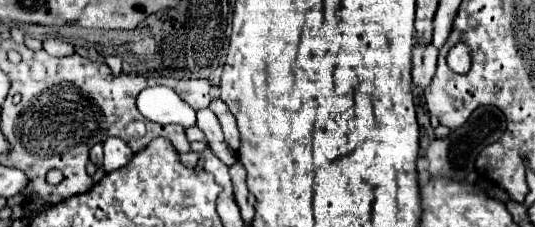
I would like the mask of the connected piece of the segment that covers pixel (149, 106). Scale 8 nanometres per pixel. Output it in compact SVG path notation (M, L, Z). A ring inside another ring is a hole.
M147 87L137 97L139 113L157 123L177 123L183 127L195 125L195 111L185 105L169 87Z

